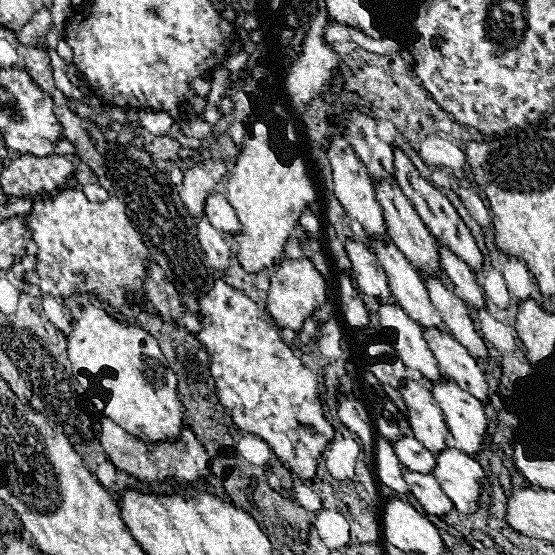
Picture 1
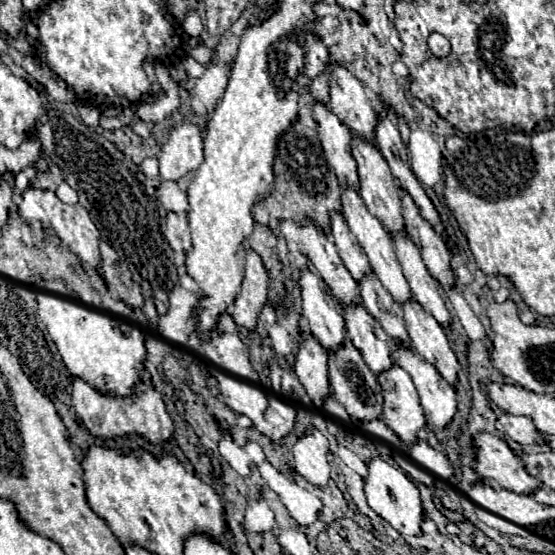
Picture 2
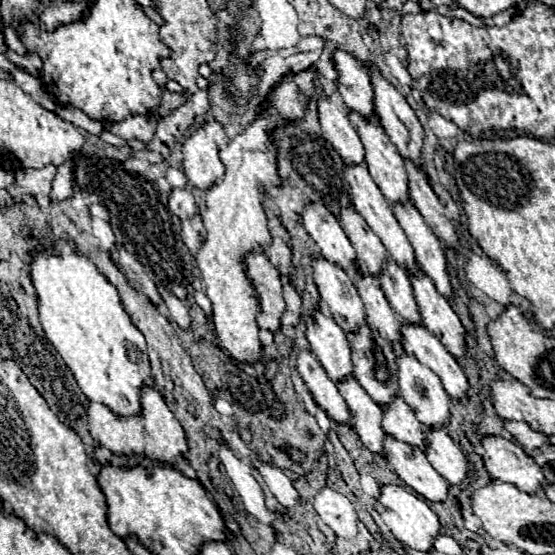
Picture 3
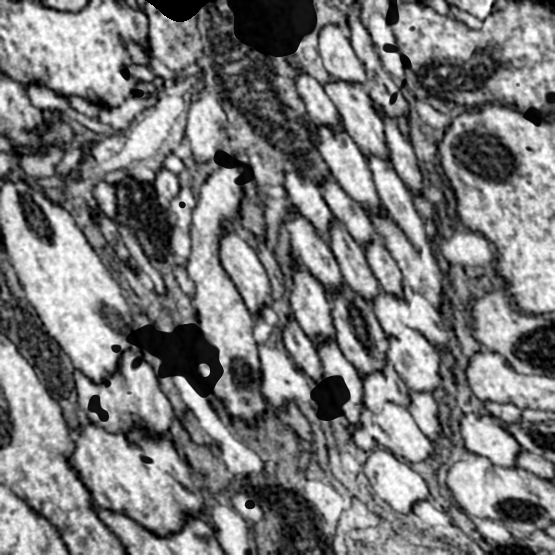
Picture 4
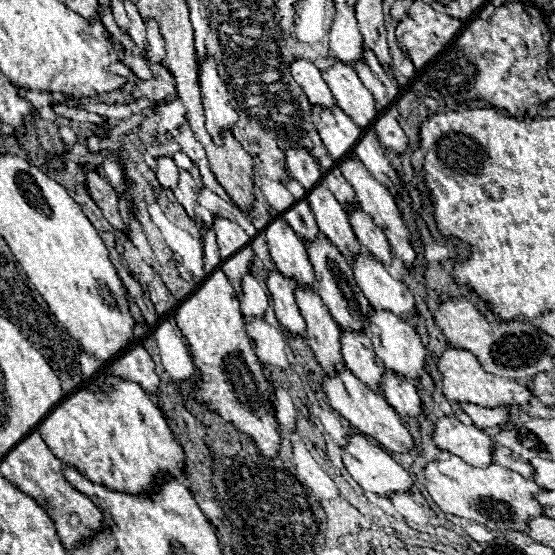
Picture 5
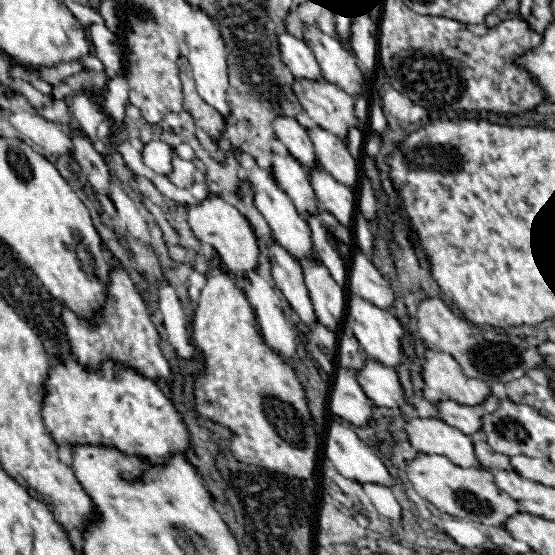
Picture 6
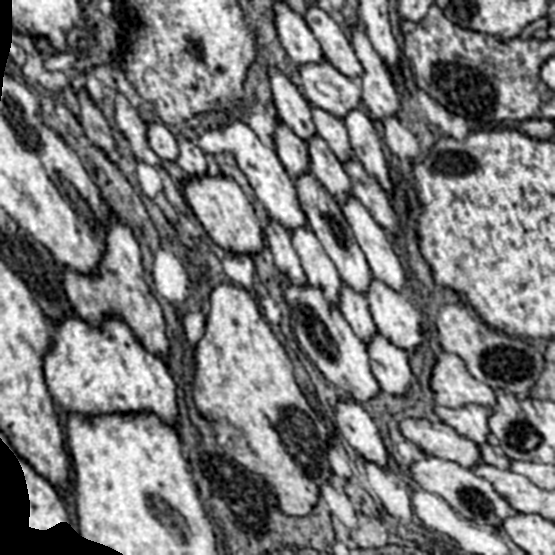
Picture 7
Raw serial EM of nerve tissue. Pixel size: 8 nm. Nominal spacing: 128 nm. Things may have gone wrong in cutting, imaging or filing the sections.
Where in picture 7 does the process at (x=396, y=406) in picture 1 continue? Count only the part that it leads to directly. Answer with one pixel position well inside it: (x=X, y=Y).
(x=323, y=215)

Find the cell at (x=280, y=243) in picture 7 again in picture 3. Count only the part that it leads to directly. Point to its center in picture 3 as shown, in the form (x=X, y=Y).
(x=325, y=391)

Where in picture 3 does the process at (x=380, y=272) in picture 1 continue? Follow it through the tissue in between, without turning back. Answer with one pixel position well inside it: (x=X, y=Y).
(x=370, y=249)

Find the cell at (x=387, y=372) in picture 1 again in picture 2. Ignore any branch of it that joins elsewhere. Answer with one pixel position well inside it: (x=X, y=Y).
(x=366, y=333)

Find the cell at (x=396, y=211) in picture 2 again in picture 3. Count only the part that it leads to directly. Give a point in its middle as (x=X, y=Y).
(x=386, y=165)

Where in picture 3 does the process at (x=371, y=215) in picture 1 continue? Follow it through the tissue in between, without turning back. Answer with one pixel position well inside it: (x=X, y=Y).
(x=336, y=129)

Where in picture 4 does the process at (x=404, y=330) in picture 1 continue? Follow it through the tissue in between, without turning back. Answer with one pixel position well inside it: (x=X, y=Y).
(x=383, y=268)

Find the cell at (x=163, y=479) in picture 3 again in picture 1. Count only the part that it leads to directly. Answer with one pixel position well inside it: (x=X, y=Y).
(x=191, y=534)

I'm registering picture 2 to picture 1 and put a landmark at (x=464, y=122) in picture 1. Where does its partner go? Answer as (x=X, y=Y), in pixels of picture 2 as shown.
(x=457, y=123)

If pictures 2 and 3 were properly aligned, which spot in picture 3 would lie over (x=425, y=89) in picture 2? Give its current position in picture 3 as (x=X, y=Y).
(x=441, y=102)

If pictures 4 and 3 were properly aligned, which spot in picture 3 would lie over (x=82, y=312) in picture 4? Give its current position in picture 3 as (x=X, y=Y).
(x=89, y=321)

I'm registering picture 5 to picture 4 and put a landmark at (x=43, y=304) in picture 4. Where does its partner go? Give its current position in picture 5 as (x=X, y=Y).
(x=55, y=304)

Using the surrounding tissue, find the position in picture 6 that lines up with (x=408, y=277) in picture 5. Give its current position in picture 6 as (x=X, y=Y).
(x=400, y=283)

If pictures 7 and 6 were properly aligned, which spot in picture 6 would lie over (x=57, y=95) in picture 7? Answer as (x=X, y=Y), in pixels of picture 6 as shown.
(x=37, y=106)

